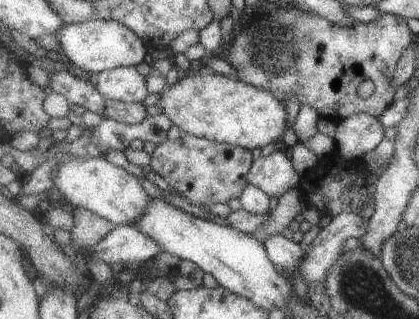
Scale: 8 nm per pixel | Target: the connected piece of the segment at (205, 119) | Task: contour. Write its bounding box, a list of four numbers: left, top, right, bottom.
[156,69,288,150]

